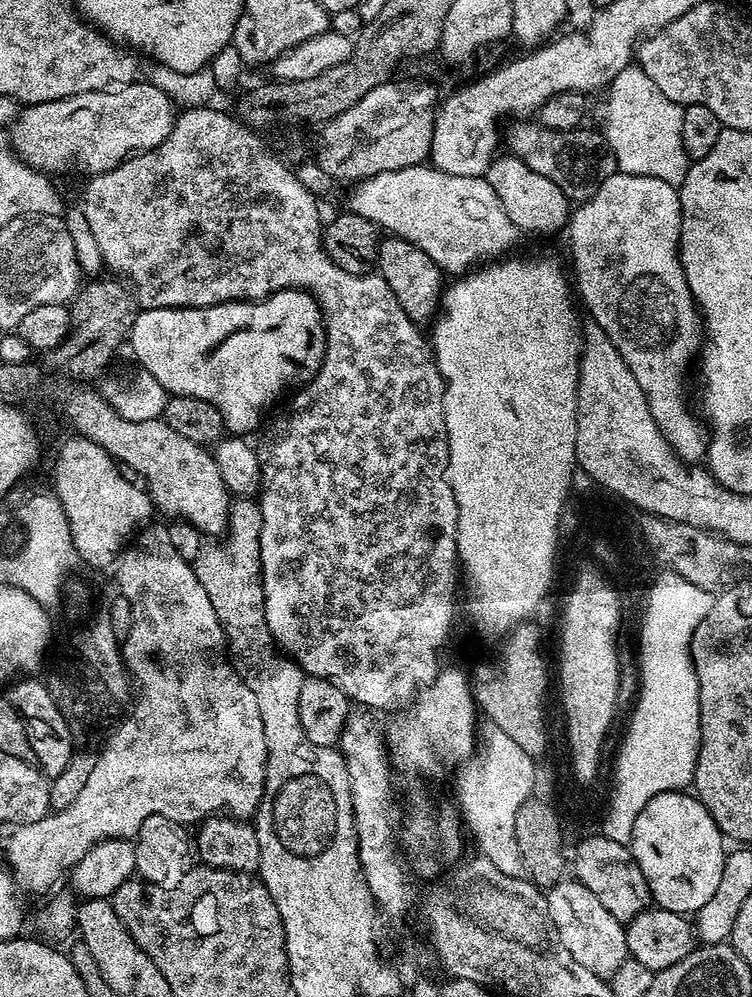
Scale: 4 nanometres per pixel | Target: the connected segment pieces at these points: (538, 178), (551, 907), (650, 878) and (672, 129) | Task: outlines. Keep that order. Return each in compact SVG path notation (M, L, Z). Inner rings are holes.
M502 154L492 161L486 173L488 184L498 194L503 208L517 229L536 232L554 232L567 227L570 219L570 201L560 187L550 178L535 173L521 159L511 154Z
M546 896L548 901L548 913L554 922L554 926L560 924L558 934L568 932L568 947L572 948L570 954L576 952L576 956L596 956L595 976L601 978L611 977L613 972L622 966L624 960L629 959L626 946L625 925L598 902L598 898L591 896Z
M679 791L658 794L650 798L646 806L642 806L642 814L638 814L634 822L630 847L632 856L646 878L651 899L659 907L671 912L695 914L702 906L706 906L706 902L710 902L710 898L714 898L714 890L718 890L718 882L722 882L726 855L724 844L726 845L726 837L720 833L720 827L716 825L706 806L702 806L702 802L695 795Z
M639 66L629 67L627 70L619 72L611 84L607 85L608 101L604 104L604 128L602 135L609 148L612 149L613 156L616 157L616 167L619 171L638 174L646 178L662 178L662 182L683 185L688 165L690 163L686 150L682 146L682 114L684 108L674 103Z

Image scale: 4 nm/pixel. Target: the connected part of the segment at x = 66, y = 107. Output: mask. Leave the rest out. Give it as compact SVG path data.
M133 82L120 88L111 88L109 92L87 92L45 104L29 104L8 125L6 140L14 155L35 172L53 174L52 172L64 172L67 168L77 168L78 171L85 172L85 177L91 178L106 170L114 170L114 166L118 166L129 156L135 156L137 152L157 148L170 134L177 115L177 105L162 90L158 90L158 86L147 82Z

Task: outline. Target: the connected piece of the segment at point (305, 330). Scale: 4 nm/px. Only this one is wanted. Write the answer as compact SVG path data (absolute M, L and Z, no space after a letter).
M286 288L264 300L233 300L231 304L215 304L205 308L145 308L135 313L130 325L130 344L131 340L132 352L138 362L136 364L152 374L168 394L202 398L202 402L210 402L220 411L224 427L229 433L248 434L244 432L252 432L259 426L260 415L267 404L274 403L287 388L299 389L316 375L324 360L324 318L320 315L320 307L308 292L301 292L298 288Z

